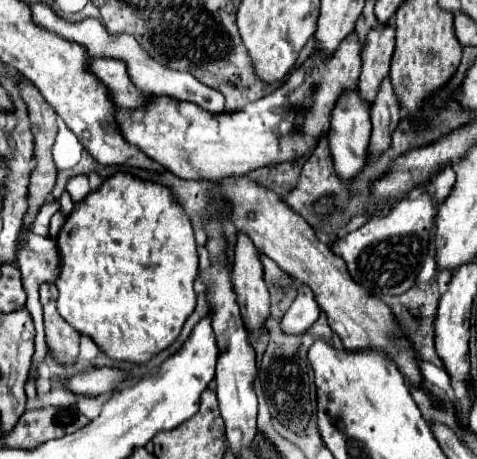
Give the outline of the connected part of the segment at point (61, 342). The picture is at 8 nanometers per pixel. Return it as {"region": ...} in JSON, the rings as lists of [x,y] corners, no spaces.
{"region":[[[43,283],[39,287],[39,299],[43,305],[43,319],[45,319],[45,339],[51,357],[61,365],[73,365],[79,355],[79,335],[61,319],[55,303],[57,303],[57,289],[53,283]]]}

